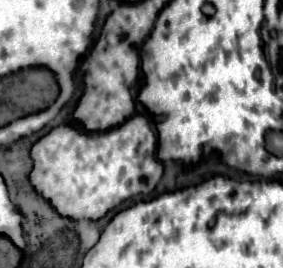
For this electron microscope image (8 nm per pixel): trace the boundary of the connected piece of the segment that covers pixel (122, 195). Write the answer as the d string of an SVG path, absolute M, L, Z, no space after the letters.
M134 115L124 125L110 129L108 133L88 133L76 125L60 125L52 129L48 135L44 135L40 141L34 143L32 151L32 171L28 175L32 187L38 195L42 195L62 217L70 219L88 219L96 221L104 217L110 209L114 209L118 203L140 195L150 193L158 185L164 167L156 159L156 131L148 119L148 115Z

